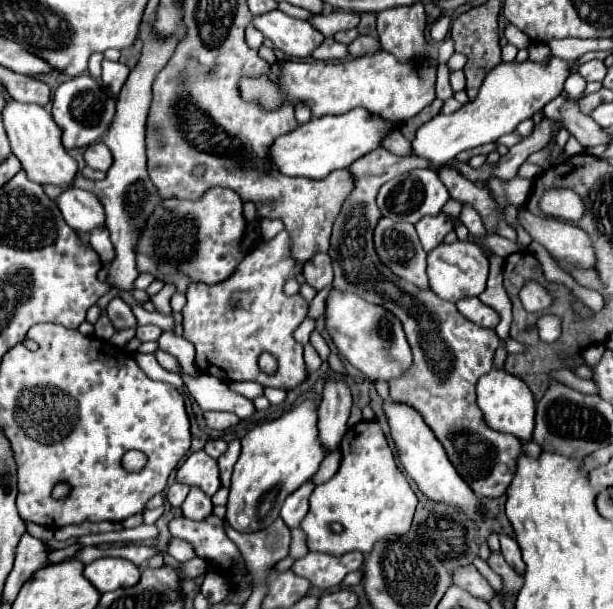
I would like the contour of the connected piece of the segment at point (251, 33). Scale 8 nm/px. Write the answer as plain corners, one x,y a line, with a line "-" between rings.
250,24
250,26
246,28
246,44
248,44
250,48
258,50
258,48
262,46
262,42
264,42
264,36

